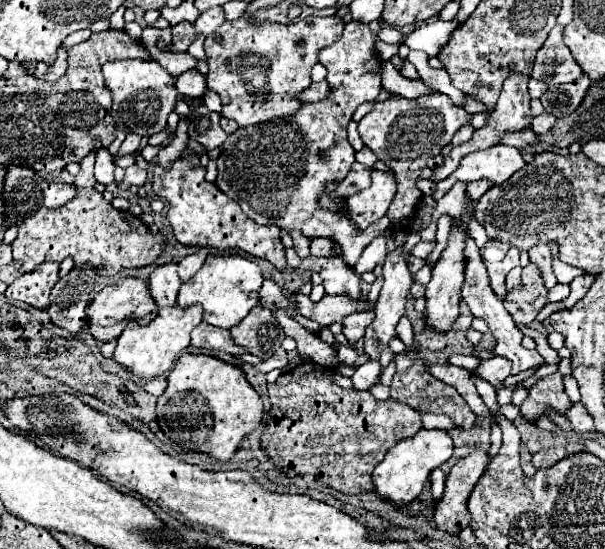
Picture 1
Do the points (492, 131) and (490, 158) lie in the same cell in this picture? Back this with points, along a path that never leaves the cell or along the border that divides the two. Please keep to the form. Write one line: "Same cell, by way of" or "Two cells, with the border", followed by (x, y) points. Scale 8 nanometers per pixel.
Two cells, with the border (438, 183), (454, 173), (459, 167), (460, 161), (466, 155), (500, 144)

